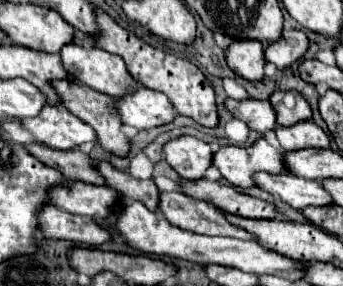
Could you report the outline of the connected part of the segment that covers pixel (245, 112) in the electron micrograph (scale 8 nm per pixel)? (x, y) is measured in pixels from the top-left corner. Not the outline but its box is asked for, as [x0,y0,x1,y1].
[224,98,276,132]

